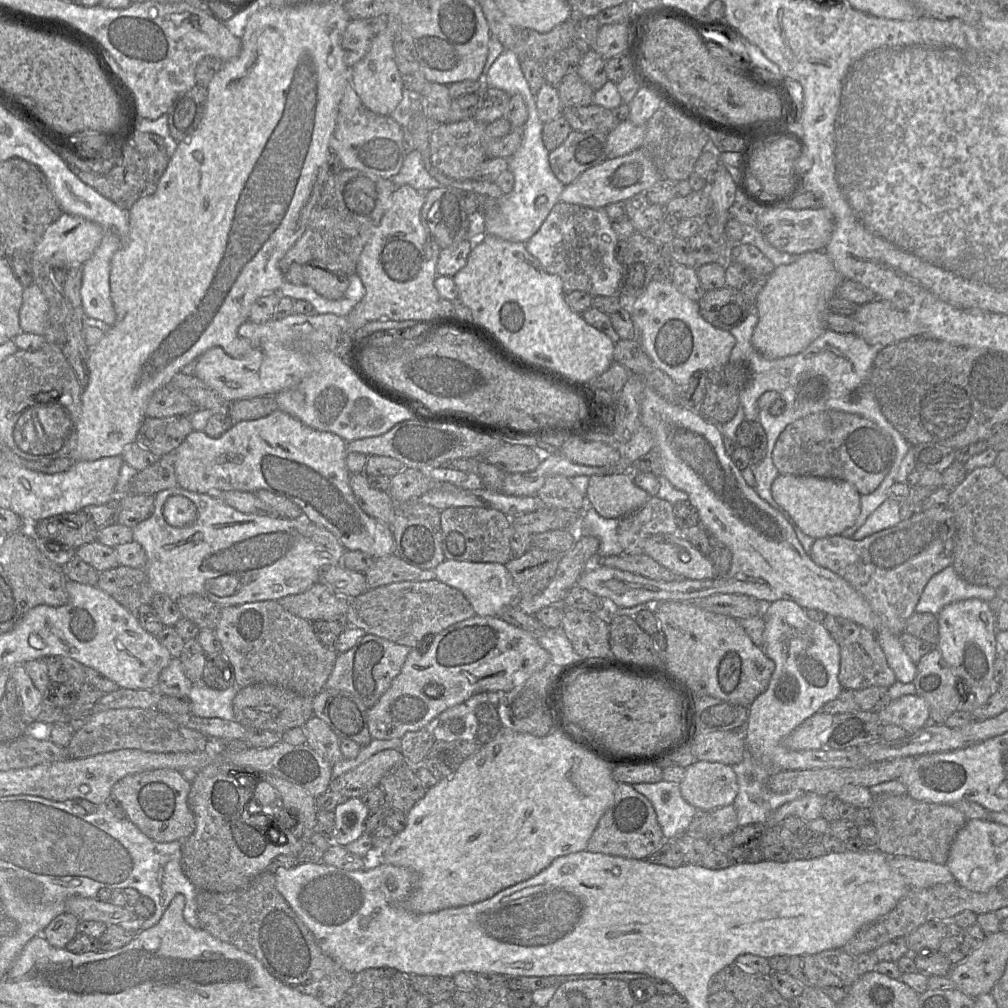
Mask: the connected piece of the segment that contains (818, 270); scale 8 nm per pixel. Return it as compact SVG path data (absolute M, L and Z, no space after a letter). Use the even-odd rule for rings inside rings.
M824 250L806 252L789 264L774 268L753 306L758 321L751 344L765 359L795 355L806 349L826 328L828 302L844 280Z

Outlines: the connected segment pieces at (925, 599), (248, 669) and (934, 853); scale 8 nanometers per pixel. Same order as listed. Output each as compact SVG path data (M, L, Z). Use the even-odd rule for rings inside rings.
M950 565L930 578L915 607L915 611L938 615L946 605L971 598L988 602L994 613L1004 602L997 595L996 589L967 582Z
M277 600L222 607L221 618L214 631L221 642L221 651L233 666L235 683L241 688L265 683L281 686L313 698L325 688L339 654L334 648L327 647L319 641L310 621L290 613Z
M879 794L871 807L877 830L876 849L886 856L909 856L936 864L945 864L951 844L967 818L953 805L936 804L913 799L908 794Z

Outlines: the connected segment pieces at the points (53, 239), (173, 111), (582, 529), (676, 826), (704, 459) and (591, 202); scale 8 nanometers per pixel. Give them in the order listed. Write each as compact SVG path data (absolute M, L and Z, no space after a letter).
M63 213L44 232L29 259L53 266L82 266L93 255L103 238L102 227L78 215Z
M196 84L175 99L167 112L173 141L181 142L198 129L204 115L207 94L207 88Z
M589 503L585 512L571 524L571 530L575 532L575 542L583 536L598 538L599 547L595 559L601 559L623 553L617 537L618 521L617 518L602 517Z
M662 779L657 783L638 783L632 786L652 803L666 841L673 841L686 833L699 812L681 796L678 783Z
M646 386L640 402L643 425L654 438L654 449L661 458L661 474L677 489L684 491L688 501L697 510L701 526L731 551L732 563L727 574L713 579L689 579L677 577L672 581L654 580L628 571L610 568L599 563L590 564L577 580L577 585L604 599L611 606L634 607L654 605L668 600L693 601L714 594L741 594L754 598L761 604L777 600L791 600L800 607L815 609L826 615L851 620L873 631L893 670L896 681L911 683L916 676L916 664L905 652L899 635L893 634L881 617L871 608L866 599L845 579L831 570L817 565L805 552L792 525L778 510L763 500L744 480L741 471L726 454L723 436L718 425L698 414L694 409L671 404L663 399L652 387Z
M640 148L625 156L607 159L578 176L567 185L560 195L560 202L581 205L590 208L605 208L619 201L627 201L633 196L645 193L663 178L653 161Z

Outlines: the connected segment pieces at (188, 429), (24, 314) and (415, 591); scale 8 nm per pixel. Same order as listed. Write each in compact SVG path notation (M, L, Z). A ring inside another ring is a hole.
M190 416L145 417L136 441L160 458L178 448L192 431Z
M36 284L24 288L19 320L23 333L45 336L48 322L48 302Z
M433 579L395 582L349 598L345 621L348 626L363 629L368 634L415 648L425 636L437 634L474 615L473 607L460 590Z

